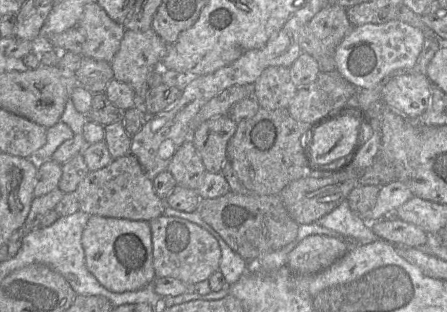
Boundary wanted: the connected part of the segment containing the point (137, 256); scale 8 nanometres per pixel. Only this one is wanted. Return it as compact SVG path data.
M91 215L83 230L81 243L87 269L111 292L136 291L155 279L148 221Z

